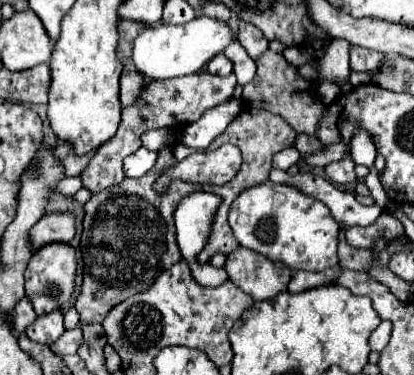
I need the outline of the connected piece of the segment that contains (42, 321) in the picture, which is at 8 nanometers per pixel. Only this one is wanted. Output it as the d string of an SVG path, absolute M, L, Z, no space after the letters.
M52 311L50 315L42 315L38 317L28 329L26 335L36 341L36 343L54 343L54 339L58 339L64 333L64 319L60 311Z

